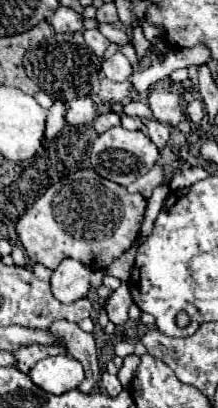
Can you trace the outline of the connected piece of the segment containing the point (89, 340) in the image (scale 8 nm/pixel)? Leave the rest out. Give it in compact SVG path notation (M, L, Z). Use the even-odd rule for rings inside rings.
M56 320L50 326L50 334L54 334L66 346L68 354L82 364L84 380L78 386L78 390L80 392L92 392L100 380L100 366L98 366L94 336L80 330L78 324L68 322L68 320Z

